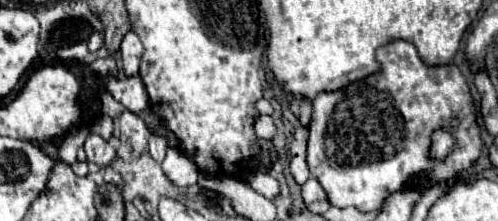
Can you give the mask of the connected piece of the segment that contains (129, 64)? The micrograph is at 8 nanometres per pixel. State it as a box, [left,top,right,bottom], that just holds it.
[121,32,143,76]

